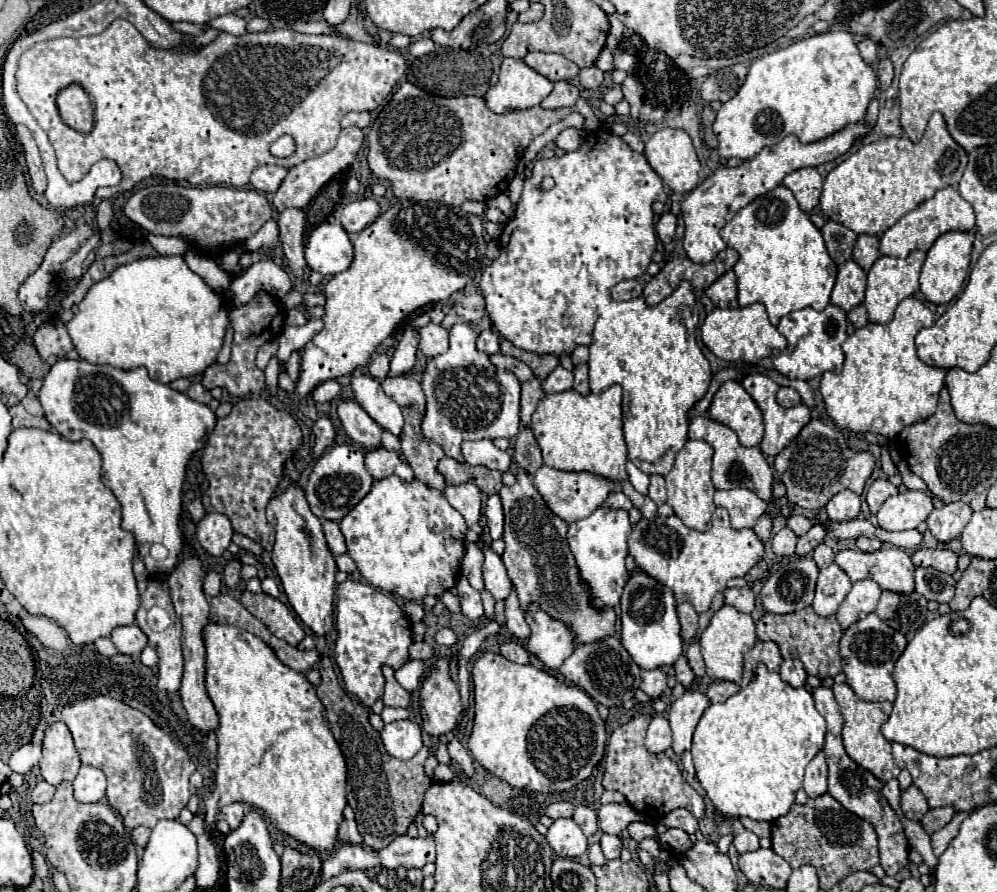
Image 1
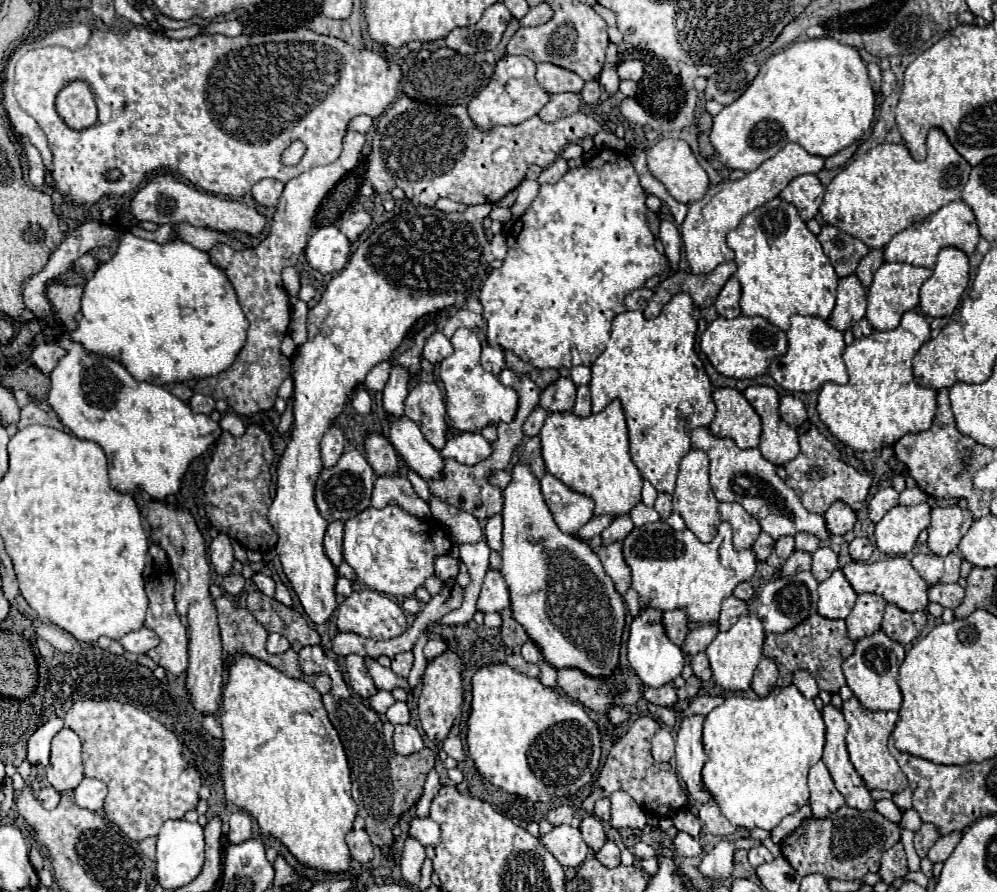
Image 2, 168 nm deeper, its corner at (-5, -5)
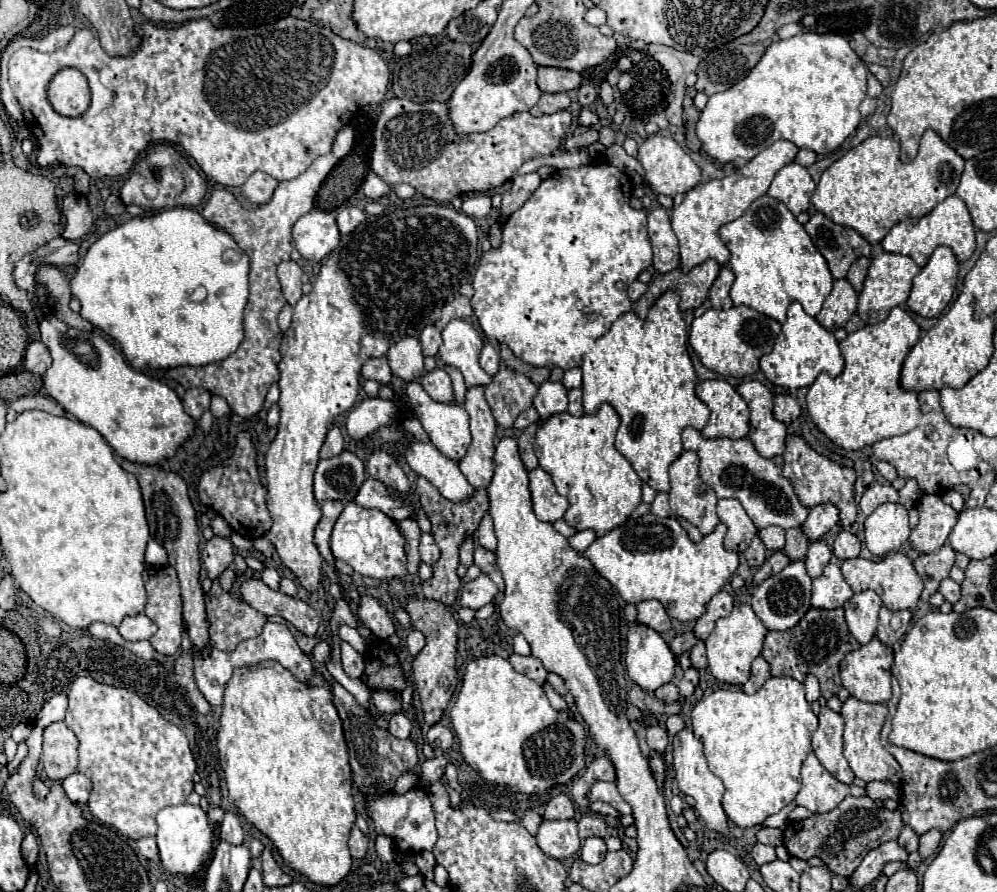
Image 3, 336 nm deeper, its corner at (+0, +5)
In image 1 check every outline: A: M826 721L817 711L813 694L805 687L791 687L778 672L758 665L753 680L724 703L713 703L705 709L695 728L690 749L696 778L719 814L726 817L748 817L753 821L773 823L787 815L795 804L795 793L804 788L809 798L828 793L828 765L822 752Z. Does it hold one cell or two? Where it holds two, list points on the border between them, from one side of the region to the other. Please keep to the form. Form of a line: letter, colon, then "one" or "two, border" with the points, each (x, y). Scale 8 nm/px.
A: two, border (821, 752), (804, 767), (803, 787)

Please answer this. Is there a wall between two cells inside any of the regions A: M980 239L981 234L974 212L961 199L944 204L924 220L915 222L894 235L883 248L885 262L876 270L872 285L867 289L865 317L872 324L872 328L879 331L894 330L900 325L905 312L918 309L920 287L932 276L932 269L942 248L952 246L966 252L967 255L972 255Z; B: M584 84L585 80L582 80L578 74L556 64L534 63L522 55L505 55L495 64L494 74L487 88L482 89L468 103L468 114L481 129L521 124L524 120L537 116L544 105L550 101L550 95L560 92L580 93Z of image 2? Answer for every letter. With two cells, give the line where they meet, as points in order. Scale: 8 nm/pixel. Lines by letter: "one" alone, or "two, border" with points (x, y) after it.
A: two, border (885, 261), (902, 261), (931, 269)
B: two, border (536, 63), (534, 71), (536, 81), (549, 95)

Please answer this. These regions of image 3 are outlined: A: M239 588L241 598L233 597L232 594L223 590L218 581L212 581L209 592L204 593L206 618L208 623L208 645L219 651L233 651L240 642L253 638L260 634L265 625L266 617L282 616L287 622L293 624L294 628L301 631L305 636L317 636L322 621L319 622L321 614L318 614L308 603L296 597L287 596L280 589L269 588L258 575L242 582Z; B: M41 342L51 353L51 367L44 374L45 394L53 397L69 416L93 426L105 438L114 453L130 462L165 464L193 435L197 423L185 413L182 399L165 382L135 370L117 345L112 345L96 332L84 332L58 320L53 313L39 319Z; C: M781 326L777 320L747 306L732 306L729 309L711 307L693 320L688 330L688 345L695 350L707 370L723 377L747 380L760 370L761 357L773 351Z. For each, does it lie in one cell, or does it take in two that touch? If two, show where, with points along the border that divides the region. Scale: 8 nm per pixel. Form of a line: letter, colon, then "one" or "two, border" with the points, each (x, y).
A: two, border (241, 598), (254, 607), (266, 616)
B: one
C: one

